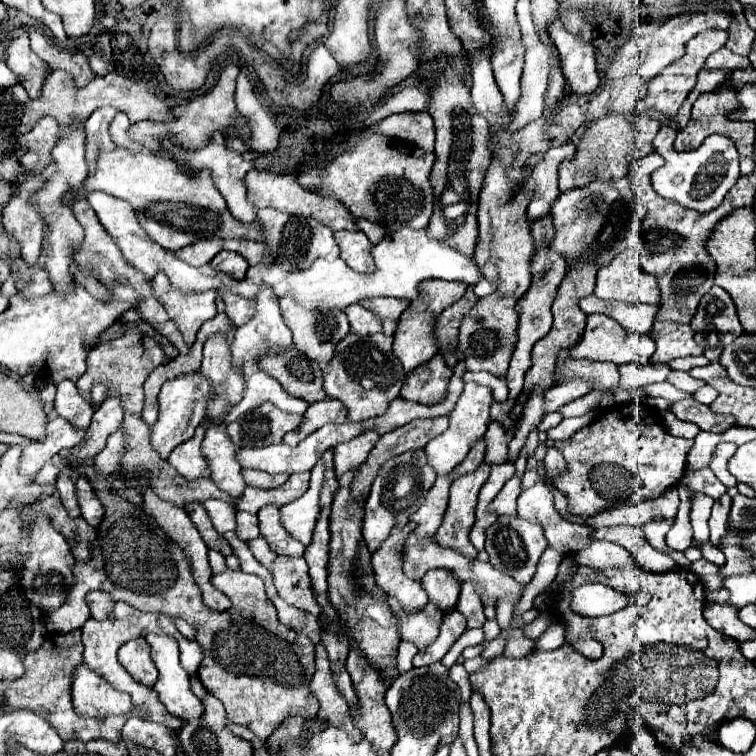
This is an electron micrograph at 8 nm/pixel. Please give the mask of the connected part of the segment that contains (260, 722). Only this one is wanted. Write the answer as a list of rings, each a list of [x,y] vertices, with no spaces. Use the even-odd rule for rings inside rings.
[[[93,477],[93,487],[95,487],[101,503],[107,507],[105,517],[97,529],[99,543],[95,543],[91,561],[75,563],[75,585],[73,585],[67,601],[47,617],[47,629],[51,633],[69,633],[73,629],[79,629],[83,625],[83,621],[89,619],[89,607],[85,603],[85,595],[89,591],[101,589],[101,591],[111,593],[111,597],[115,601],[125,601],[135,609],[159,611],[169,617],[181,617],[181,619],[189,621],[195,627],[195,631],[197,631],[195,639],[203,647],[203,653],[205,653],[205,659],[201,661],[199,671],[197,671],[201,683],[205,685],[205,689],[211,695],[215,695],[225,705],[231,721],[235,721],[243,727],[249,727],[263,743],[273,733],[273,729],[277,729],[291,713],[303,713],[303,717],[317,717],[317,699],[309,691],[309,683],[315,673],[315,647],[311,641],[305,643],[295,631],[291,631],[279,623],[275,605],[271,605],[271,601],[265,595],[263,581],[259,577],[243,573],[243,571],[231,571],[231,569],[225,571],[225,557],[219,555],[217,551],[209,551],[211,569],[213,569],[213,573],[219,573],[219,575],[213,575],[211,583],[215,585],[215,589],[219,589],[221,593],[225,593],[231,599],[233,607],[223,613],[207,609],[201,603],[199,587],[195,585],[195,581],[191,577],[191,567],[189,567],[187,555],[183,553],[183,549],[179,545],[175,545],[163,533],[163,529],[159,529],[155,519],[149,517],[143,509],[125,501],[119,493],[113,493],[109,489],[107,481],[101,481],[101,477]]]

